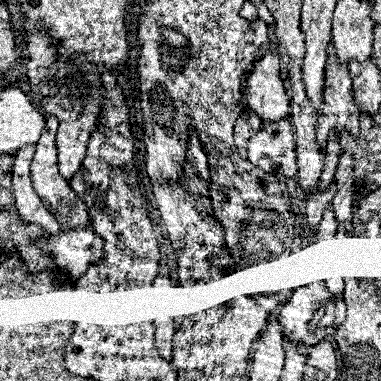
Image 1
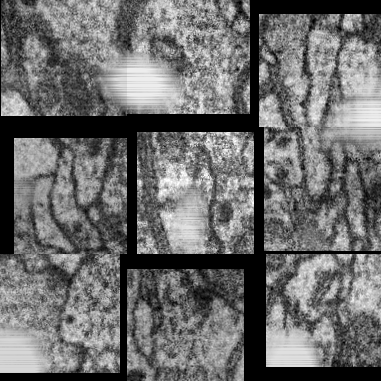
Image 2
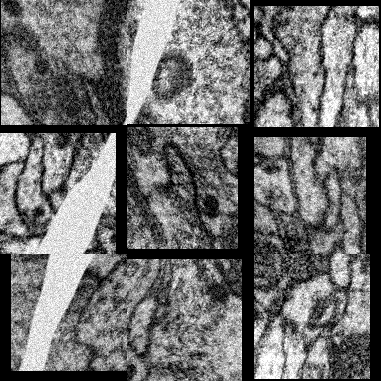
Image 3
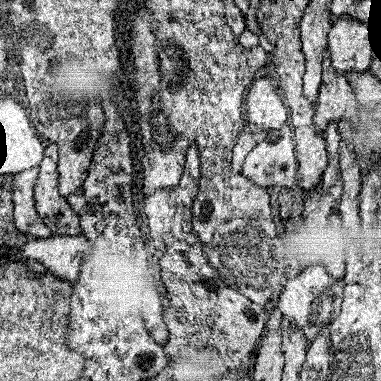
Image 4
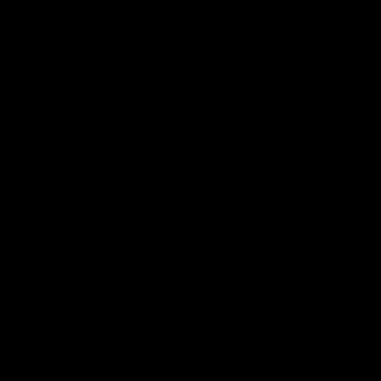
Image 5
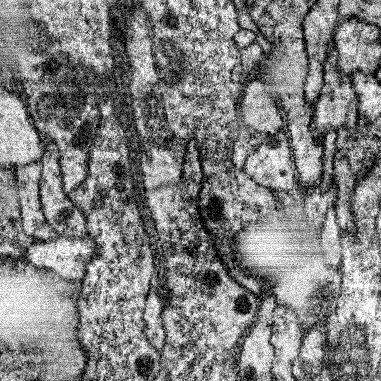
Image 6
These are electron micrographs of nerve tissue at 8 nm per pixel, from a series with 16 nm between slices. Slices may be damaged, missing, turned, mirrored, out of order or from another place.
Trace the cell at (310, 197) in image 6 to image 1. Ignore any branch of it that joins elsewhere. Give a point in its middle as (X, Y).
(317, 203)

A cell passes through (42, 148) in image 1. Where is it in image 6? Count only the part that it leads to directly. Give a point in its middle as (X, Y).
(68, 221)

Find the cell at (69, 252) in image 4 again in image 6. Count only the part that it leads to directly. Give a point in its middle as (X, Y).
(69, 258)

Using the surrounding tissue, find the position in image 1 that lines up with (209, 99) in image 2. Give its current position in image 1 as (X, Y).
(213, 89)

